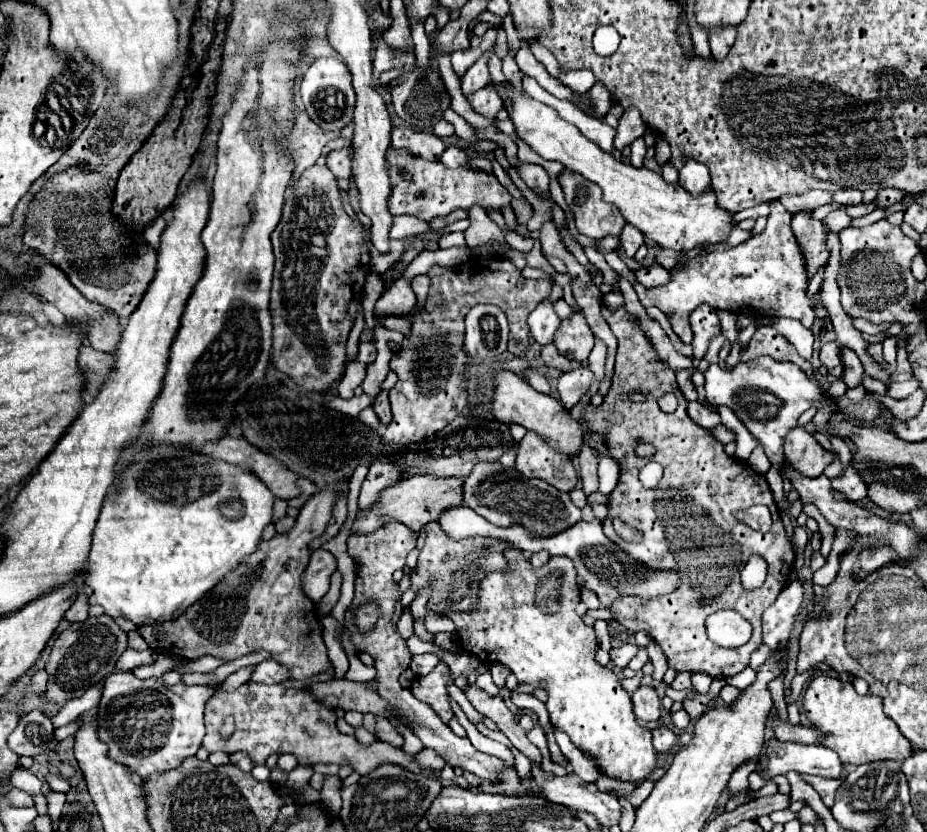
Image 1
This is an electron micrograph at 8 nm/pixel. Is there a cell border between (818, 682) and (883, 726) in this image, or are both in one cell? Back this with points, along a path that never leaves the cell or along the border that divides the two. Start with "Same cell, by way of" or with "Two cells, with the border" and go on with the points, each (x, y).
Same cell, by way of (845, 712)

